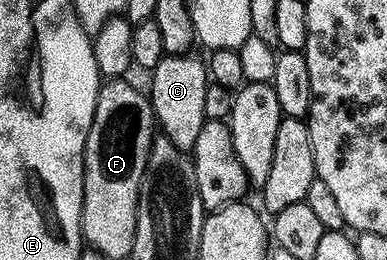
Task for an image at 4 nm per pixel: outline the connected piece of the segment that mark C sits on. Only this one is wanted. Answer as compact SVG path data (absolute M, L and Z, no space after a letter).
M185 53L183 55L165 54L163 59L158 61L156 67L151 68L152 111L156 114L156 122L159 130L167 135L174 145L182 152L191 152L194 141L198 139L198 129L206 122L204 106L208 103L208 68L205 60L196 56L196 53Z

